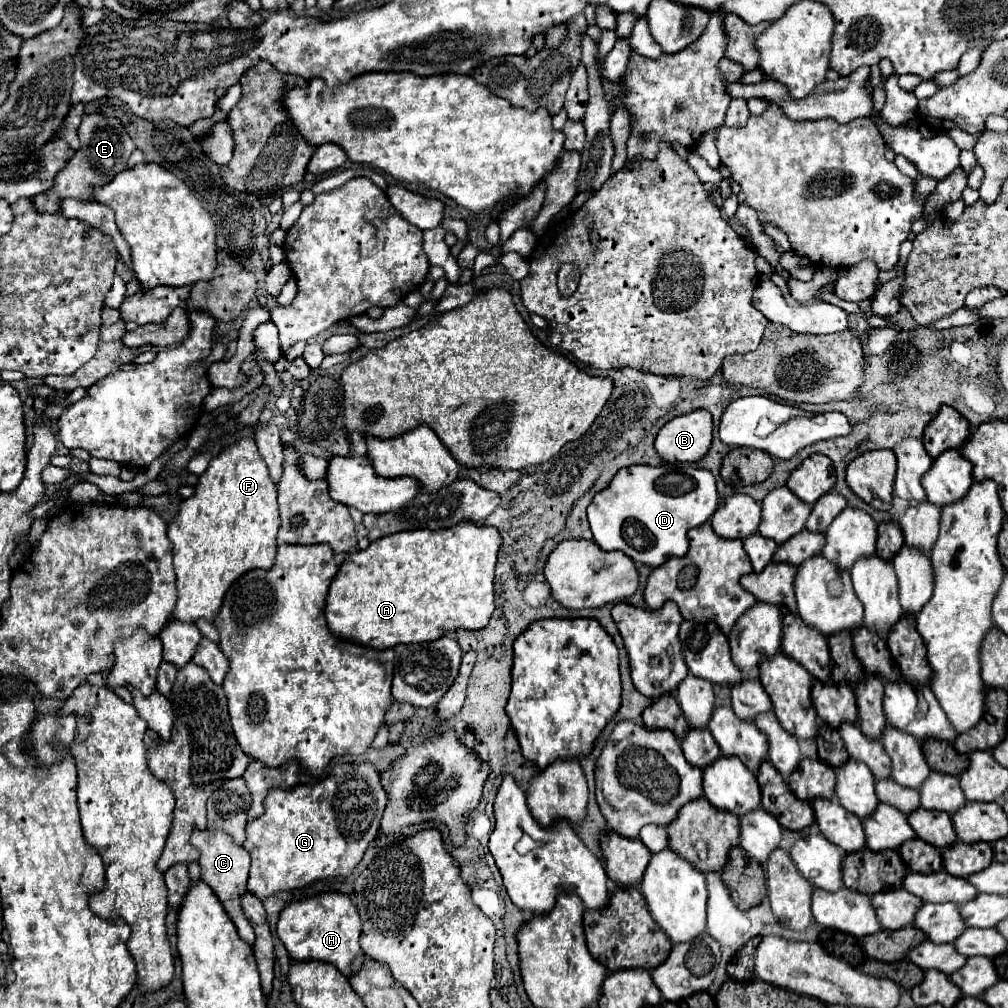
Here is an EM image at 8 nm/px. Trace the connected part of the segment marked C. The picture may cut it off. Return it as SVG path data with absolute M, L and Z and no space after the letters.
M208 828L206 830L194 830L190 842L200 852L198 862L200 862L200 868L202 868L202 880L208 882L208 886L216 892L216 896L222 902L224 910L228 912L230 920L238 928L240 938L246 940L248 944L252 944L254 942L254 932L252 932L252 926L248 924L246 916L242 914L242 906L240 906L240 896L246 890L248 868L250 868L248 850L244 850L242 846L236 846L236 842L232 842L230 834L224 834L222 830L208 830Z

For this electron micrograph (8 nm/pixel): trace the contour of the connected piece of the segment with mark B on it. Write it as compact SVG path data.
M706 410L672 418L656 436L656 452L668 464L698 462L712 442L712 416Z

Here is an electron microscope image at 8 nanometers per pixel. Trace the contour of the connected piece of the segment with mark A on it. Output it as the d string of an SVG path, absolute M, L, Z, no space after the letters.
M460 522L452 528L444 528L444 530L428 530L428 528L418 528L418 530L408 530L408 532L396 532L392 536L384 536L376 542L370 542L370 546L366 550L354 552L346 558L346 562L340 566L336 578L330 584L328 590L328 598L326 598L326 620L332 632L336 632L336 636L350 640L350 642L358 642L362 646L368 648L394 648L396 644L412 644L412 642L432 642L448 632L454 632L458 628L466 628L466 630L482 630L484 626L488 626L488 620L494 612L494 568L496 568L496 560L498 560L498 552L502 546L502 538L500 532L496 528L490 526L478 526L474 522Z

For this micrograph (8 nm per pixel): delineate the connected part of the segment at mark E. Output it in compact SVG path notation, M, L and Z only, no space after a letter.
M84 114L82 124L78 128L78 140L80 148L74 152L74 156L68 160L68 166L56 174L56 186L48 190L48 194L38 194L34 198L34 206L38 212L58 212L58 202L62 198L76 198L76 200L90 200L92 198L92 186L102 186L108 180L112 180L118 172L122 172L128 164L130 154L136 150L134 140L124 130L124 124L120 118L110 118L104 114Z

